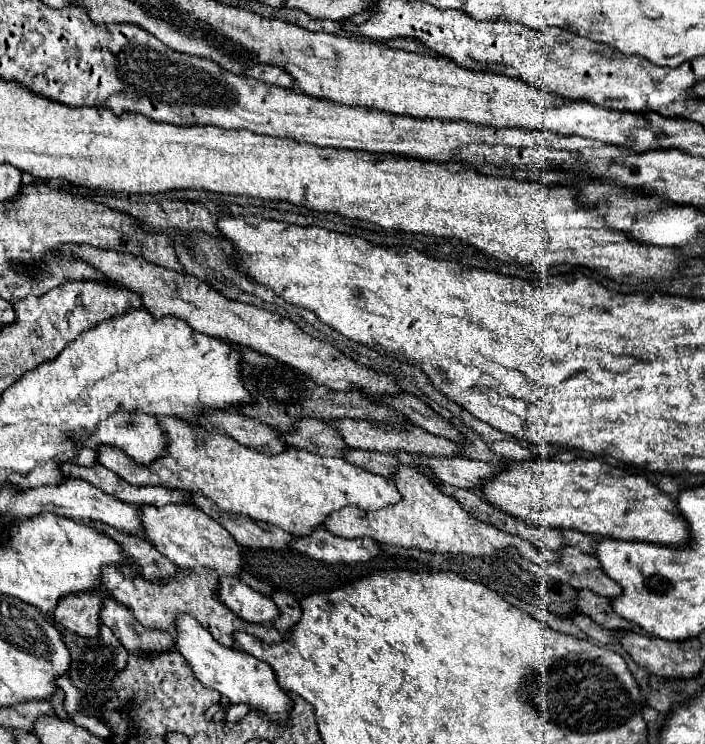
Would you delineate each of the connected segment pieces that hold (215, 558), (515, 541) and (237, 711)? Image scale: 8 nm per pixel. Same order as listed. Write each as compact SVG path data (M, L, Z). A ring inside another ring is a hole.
M167 504L163 508L141 506L141 510L143 510L143 518L147 518L145 538L149 542L155 542L155 546L159 546L159 550L163 550L167 558L175 560L177 566L187 570L211 568L217 570L221 576L235 576L235 578L243 572L245 560L235 538L199 508Z
M399 468L393 476L395 486L399 486L399 492L403 494L403 502L397 502L395 506L387 506L387 510L377 510L375 514L363 514L361 510L339 510L339 514L331 514L331 522L327 522L325 528L329 528L333 534L339 534L343 538L375 538L377 542L391 544L391 546L403 546L403 548L417 548L425 552L451 552L451 554L467 554L467 556L503 556L507 548L513 548L519 552L521 558L535 562L535 564L551 564L561 554L557 550L543 550L527 540L507 534L491 524L479 522L471 514L467 514L459 502L453 496L447 496L441 492L433 482L429 482L423 474L417 474L413 468Z
M246 704L231 705L227 710L227 721L237 722L241 720L244 715L250 711Z

